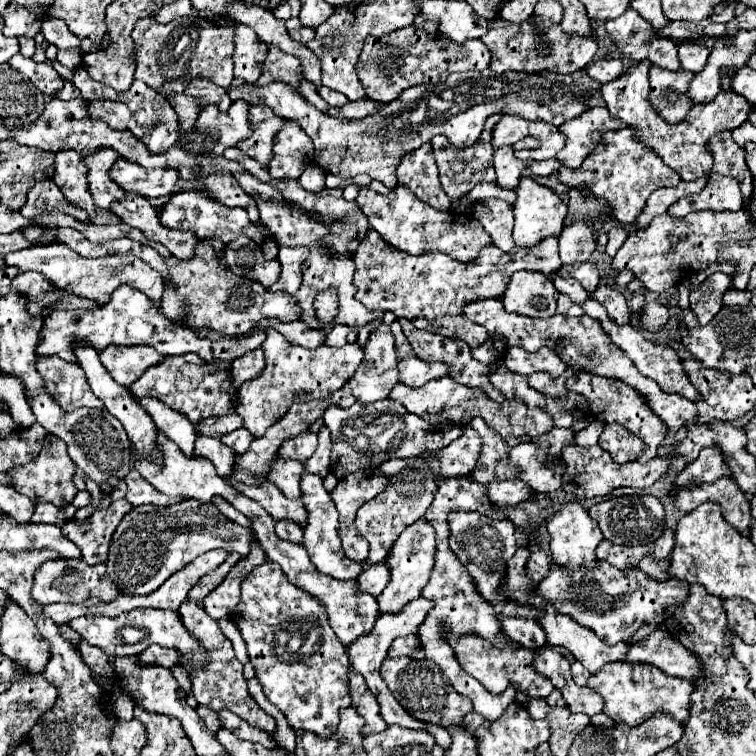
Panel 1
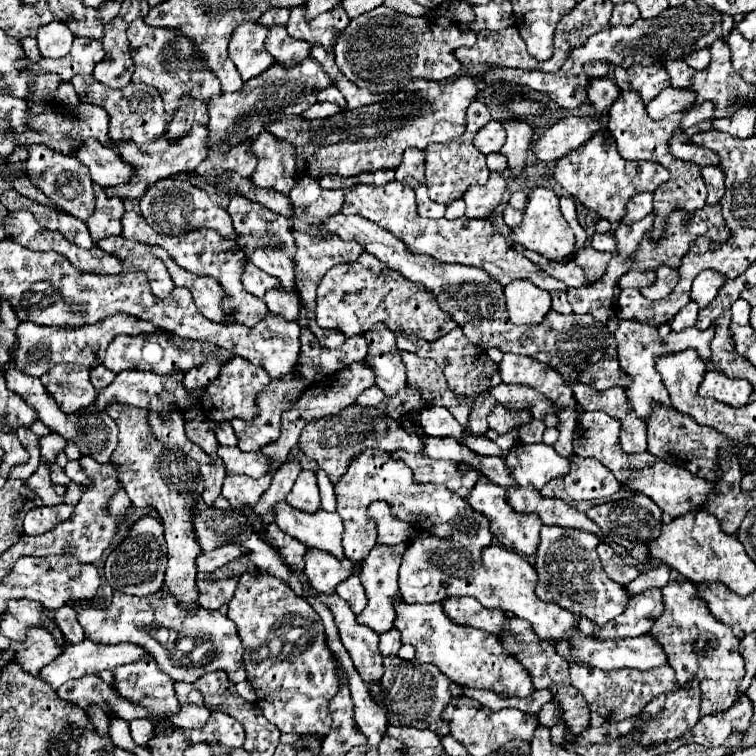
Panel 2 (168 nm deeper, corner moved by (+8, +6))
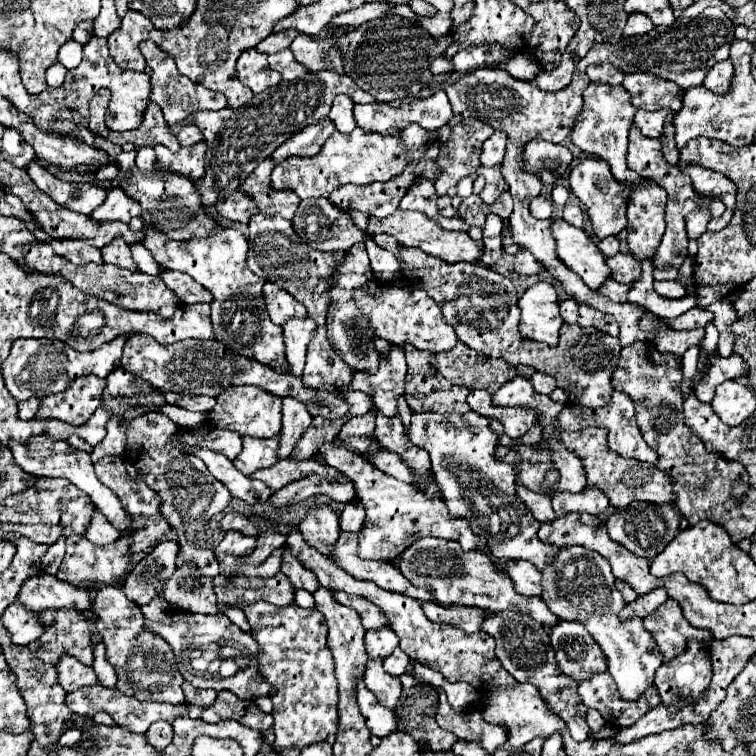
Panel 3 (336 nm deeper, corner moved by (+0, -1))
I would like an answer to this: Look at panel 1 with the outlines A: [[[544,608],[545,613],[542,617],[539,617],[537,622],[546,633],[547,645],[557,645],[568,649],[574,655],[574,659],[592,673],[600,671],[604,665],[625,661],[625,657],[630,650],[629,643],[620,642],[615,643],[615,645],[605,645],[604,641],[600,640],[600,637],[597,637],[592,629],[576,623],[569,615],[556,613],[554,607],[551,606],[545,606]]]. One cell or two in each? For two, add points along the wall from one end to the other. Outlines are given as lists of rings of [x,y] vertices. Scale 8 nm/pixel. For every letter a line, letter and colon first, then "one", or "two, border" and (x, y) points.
A: one

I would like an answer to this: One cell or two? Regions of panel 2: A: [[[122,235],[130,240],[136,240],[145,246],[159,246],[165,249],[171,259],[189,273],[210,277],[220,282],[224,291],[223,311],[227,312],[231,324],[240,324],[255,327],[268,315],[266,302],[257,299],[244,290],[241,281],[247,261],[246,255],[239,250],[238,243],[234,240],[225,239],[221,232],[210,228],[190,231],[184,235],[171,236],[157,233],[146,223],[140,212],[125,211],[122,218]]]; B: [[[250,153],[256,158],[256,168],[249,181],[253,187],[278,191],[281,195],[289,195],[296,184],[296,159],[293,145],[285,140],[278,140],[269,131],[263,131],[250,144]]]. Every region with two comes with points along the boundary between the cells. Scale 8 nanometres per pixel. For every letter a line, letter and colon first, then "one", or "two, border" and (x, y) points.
A: one
B: one

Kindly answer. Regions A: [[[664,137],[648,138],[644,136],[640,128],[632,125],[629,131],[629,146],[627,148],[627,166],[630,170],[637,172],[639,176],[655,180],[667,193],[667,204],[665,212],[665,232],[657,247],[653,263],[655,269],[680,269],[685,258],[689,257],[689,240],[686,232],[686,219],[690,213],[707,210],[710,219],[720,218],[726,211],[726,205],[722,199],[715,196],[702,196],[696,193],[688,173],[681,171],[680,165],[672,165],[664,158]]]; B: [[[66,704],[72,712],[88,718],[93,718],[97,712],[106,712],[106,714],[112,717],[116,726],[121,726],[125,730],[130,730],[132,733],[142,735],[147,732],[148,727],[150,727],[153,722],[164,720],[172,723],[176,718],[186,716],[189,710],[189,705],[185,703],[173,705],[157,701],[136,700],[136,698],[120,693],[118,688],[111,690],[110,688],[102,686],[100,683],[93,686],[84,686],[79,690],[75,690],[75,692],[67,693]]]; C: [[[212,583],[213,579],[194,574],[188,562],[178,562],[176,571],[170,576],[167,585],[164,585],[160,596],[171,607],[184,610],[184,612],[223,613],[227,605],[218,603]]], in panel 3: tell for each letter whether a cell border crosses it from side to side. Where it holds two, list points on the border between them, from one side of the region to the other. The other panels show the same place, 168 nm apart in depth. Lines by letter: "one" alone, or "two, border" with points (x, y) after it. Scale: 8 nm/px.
A: one
B: one
C: one

